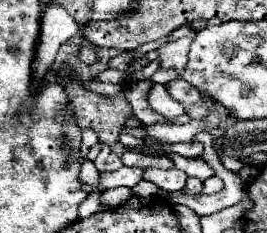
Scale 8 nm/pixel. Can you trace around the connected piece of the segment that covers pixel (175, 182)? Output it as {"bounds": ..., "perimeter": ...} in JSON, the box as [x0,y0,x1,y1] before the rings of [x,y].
{"bounds":[142,167,188,193],"perimeter":[[[148,167],[148,169],[144,169],[142,179],[144,179],[144,181],[152,181],[152,183],[158,185],[160,189],[174,193],[174,191],[184,189],[184,183],[186,183],[188,177],[186,177],[186,173],[180,171],[180,169],[168,169],[168,171],[164,171],[164,169]]]}

